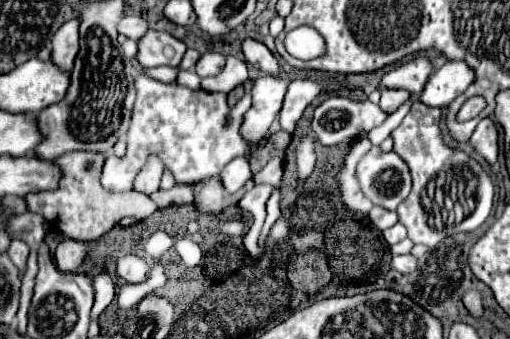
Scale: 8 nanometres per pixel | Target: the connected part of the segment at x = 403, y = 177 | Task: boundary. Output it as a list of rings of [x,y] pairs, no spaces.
[[[373,146],[359,162],[357,178],[365,196],[387,210],[397,210],[411,192],[411,174],[405,160],[395,156],[393,150],[383,152],[379,146]]]

